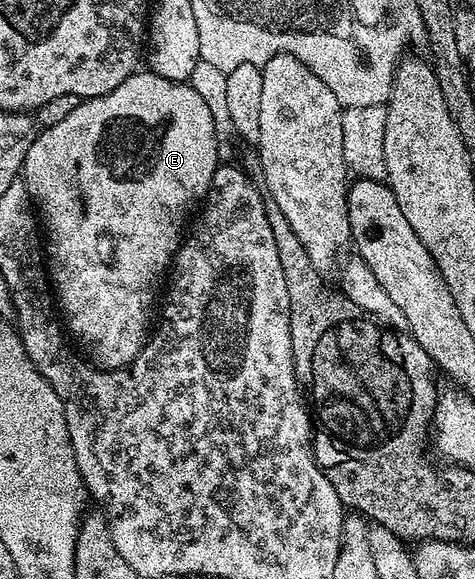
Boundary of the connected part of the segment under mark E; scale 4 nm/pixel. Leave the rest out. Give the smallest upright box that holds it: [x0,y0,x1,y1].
[22,71,218,370]

